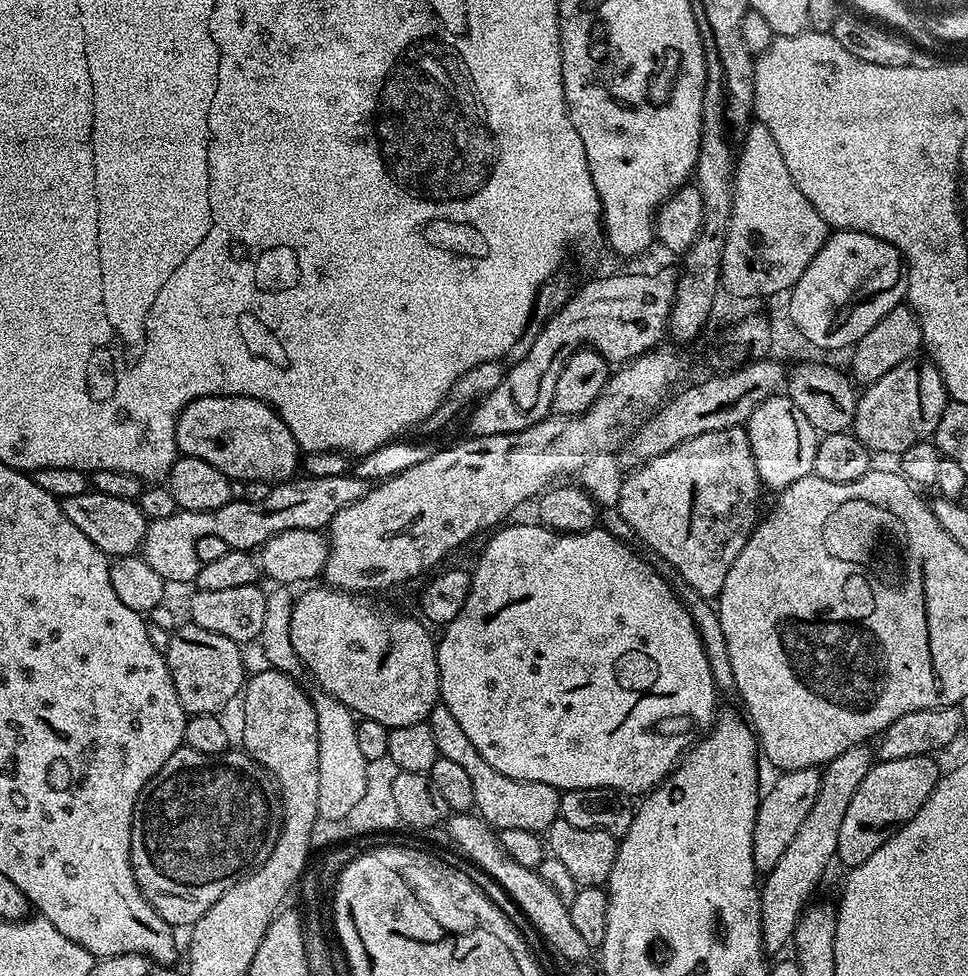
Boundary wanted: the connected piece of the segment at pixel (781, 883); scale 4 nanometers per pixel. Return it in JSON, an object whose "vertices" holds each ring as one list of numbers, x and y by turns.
{"vertices":[[867,743,850,746,850,750,842,750,838,758,823,765,820,778,818,798,814,798,814,807,802,821,798,834,790,838,790,846,786,846,786,854,778,858,778,866,767,869,760,888,760,929,764,935,764,951,772,954,783,944,791,941,796,932,796,924,809,903,808,898,816,888,816,883,824,876,828,863,836,860,838,850,838,833,842,830,842,822,846,819,846,809,850,806,850,798,854,798,854,790,862,786,862,778,872,769,874,752]]}

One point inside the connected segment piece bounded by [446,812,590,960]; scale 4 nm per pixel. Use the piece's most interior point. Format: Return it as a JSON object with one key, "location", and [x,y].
{"location":[542,908]}

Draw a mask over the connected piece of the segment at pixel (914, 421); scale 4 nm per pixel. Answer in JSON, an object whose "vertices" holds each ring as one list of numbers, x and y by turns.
{"vertices":[[913,358,894,366,890,374,882,374,878,382,867,385,859,393,852,428,869,452,899,454,935,437,938,418,942,418,942,410,949,403,948,391,936,365,927,358]]}

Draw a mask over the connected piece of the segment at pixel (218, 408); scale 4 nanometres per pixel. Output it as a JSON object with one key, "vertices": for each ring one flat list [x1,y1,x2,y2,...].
{"vertices":[[207,396,190,402,176,420,176,446,183,455,197,456,202,458,202,462,210,462,210,466,222,470,229,480,244,480,265,486,293,479,302,464,300,447,294,442,294,434,290,434,286,422,282,422,280,415,266,402,245,396]]}

